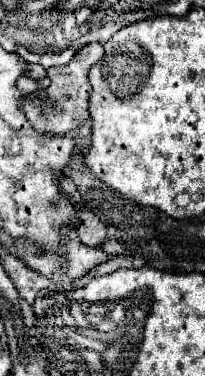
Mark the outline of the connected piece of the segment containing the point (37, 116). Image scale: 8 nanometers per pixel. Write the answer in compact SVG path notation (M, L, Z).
M91 43L85 45L67 65L59 65L59 67L51 67L47 69L47 77L51 79L51 85L47 87L47 95L55 101L55 109L51 113L43 113L39 101L25 101L25 113L31 121L31 125L43 133L55 133L55 135L67 135L75 129L79 129L81 125L89 123L89 97L91 97L91 85L87 81L87 73L89 69L103 57L103 45L101 43Z

